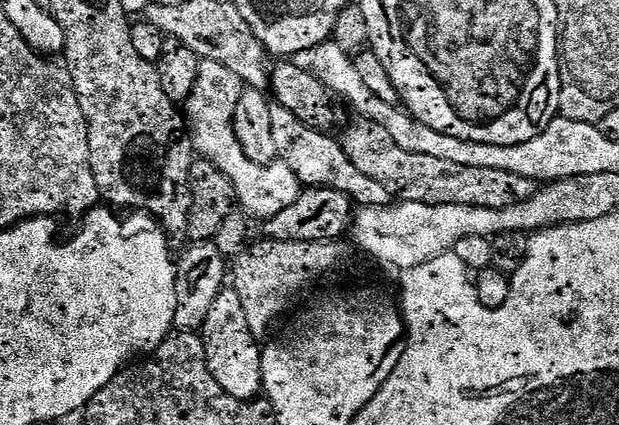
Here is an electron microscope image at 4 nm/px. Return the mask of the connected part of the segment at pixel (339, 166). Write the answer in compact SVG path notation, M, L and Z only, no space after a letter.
M278 101L269 103L271 127L277 159L290 168L305 187L328 187L340 191L352 199L359 207L382 207L391 205L392 197L389 191L373 180L363 175L347 156L339 141L327 131L310 128L288 108Z

